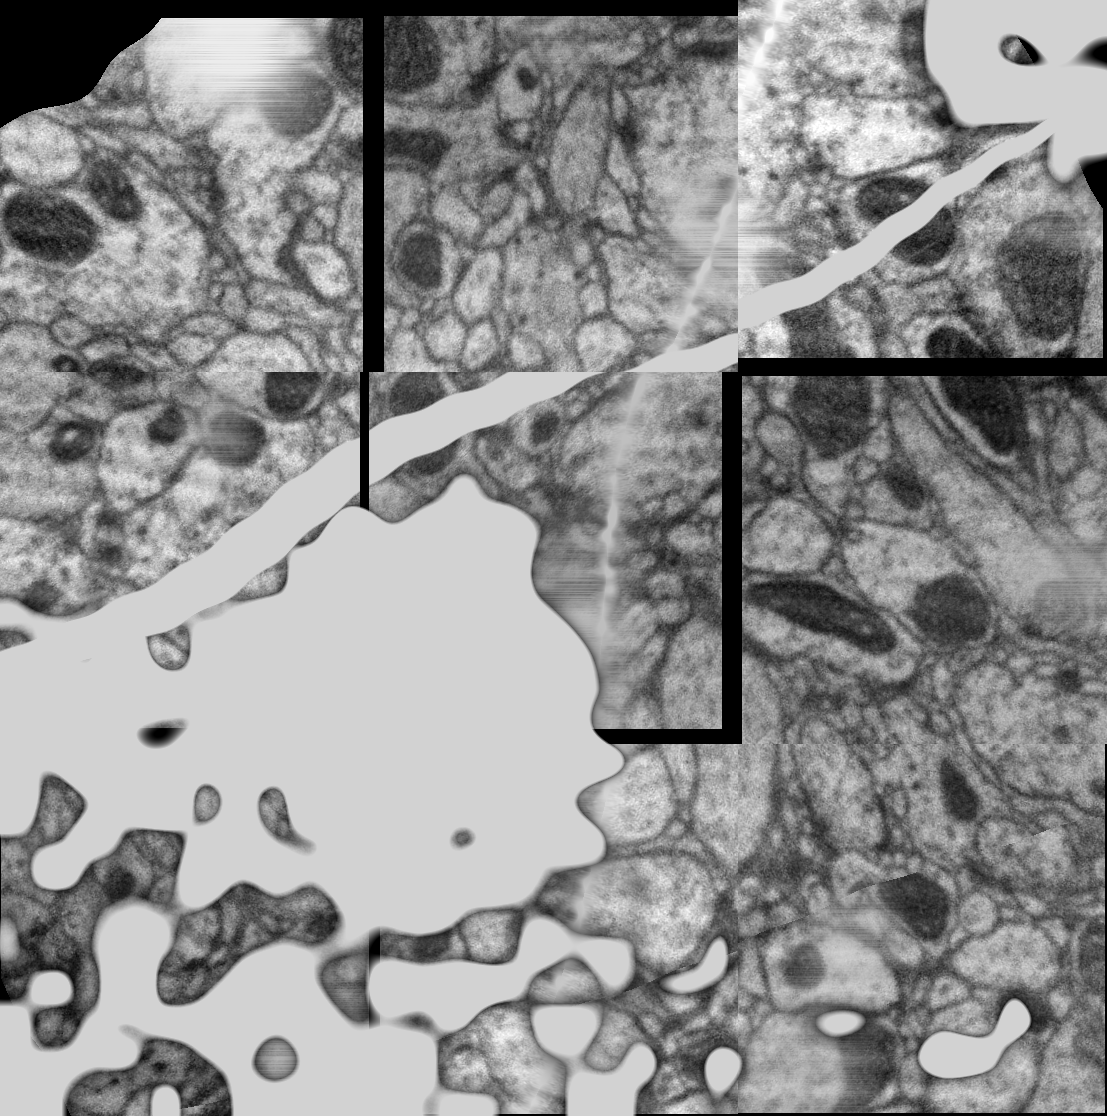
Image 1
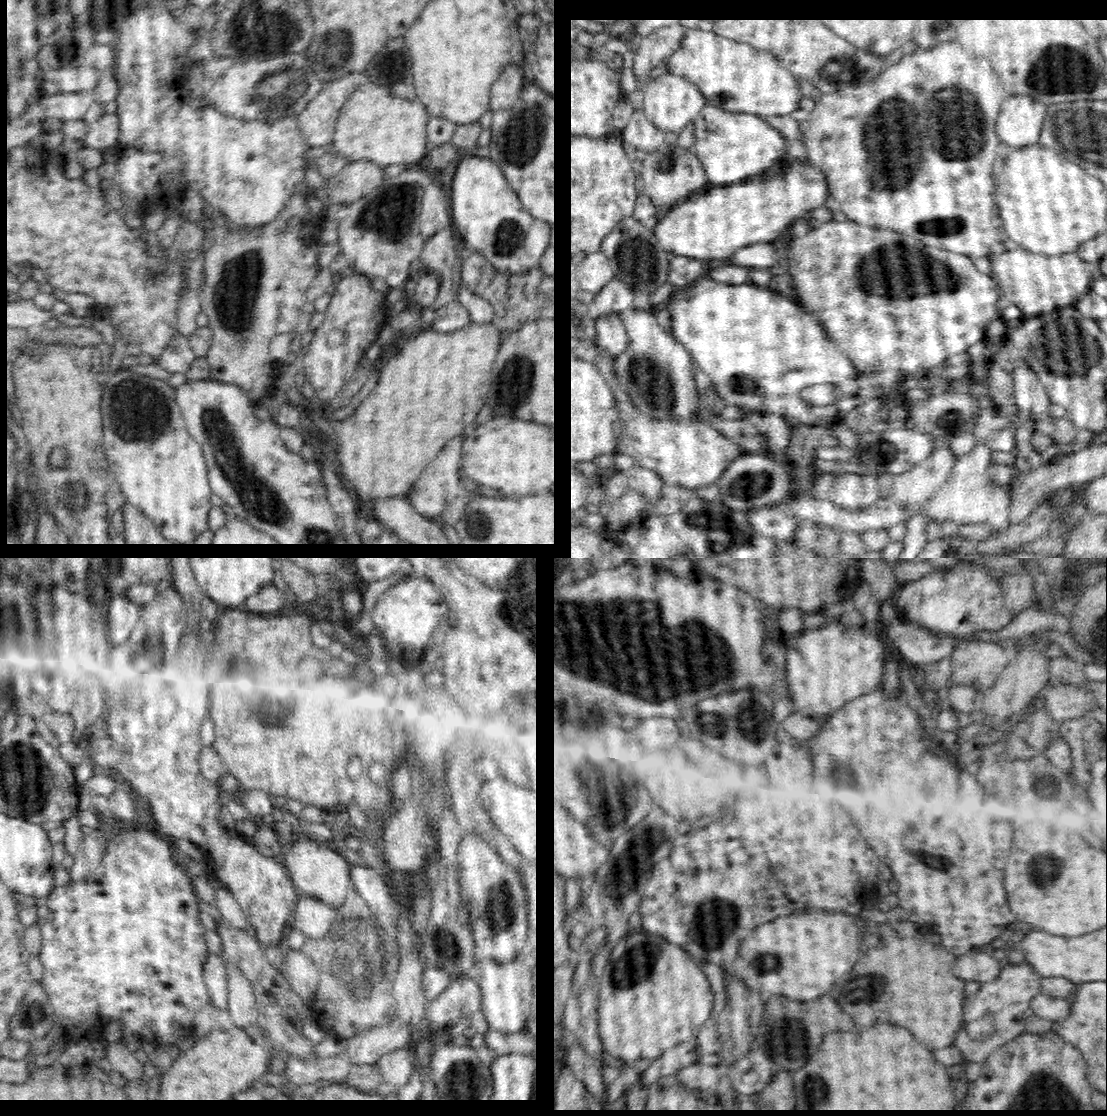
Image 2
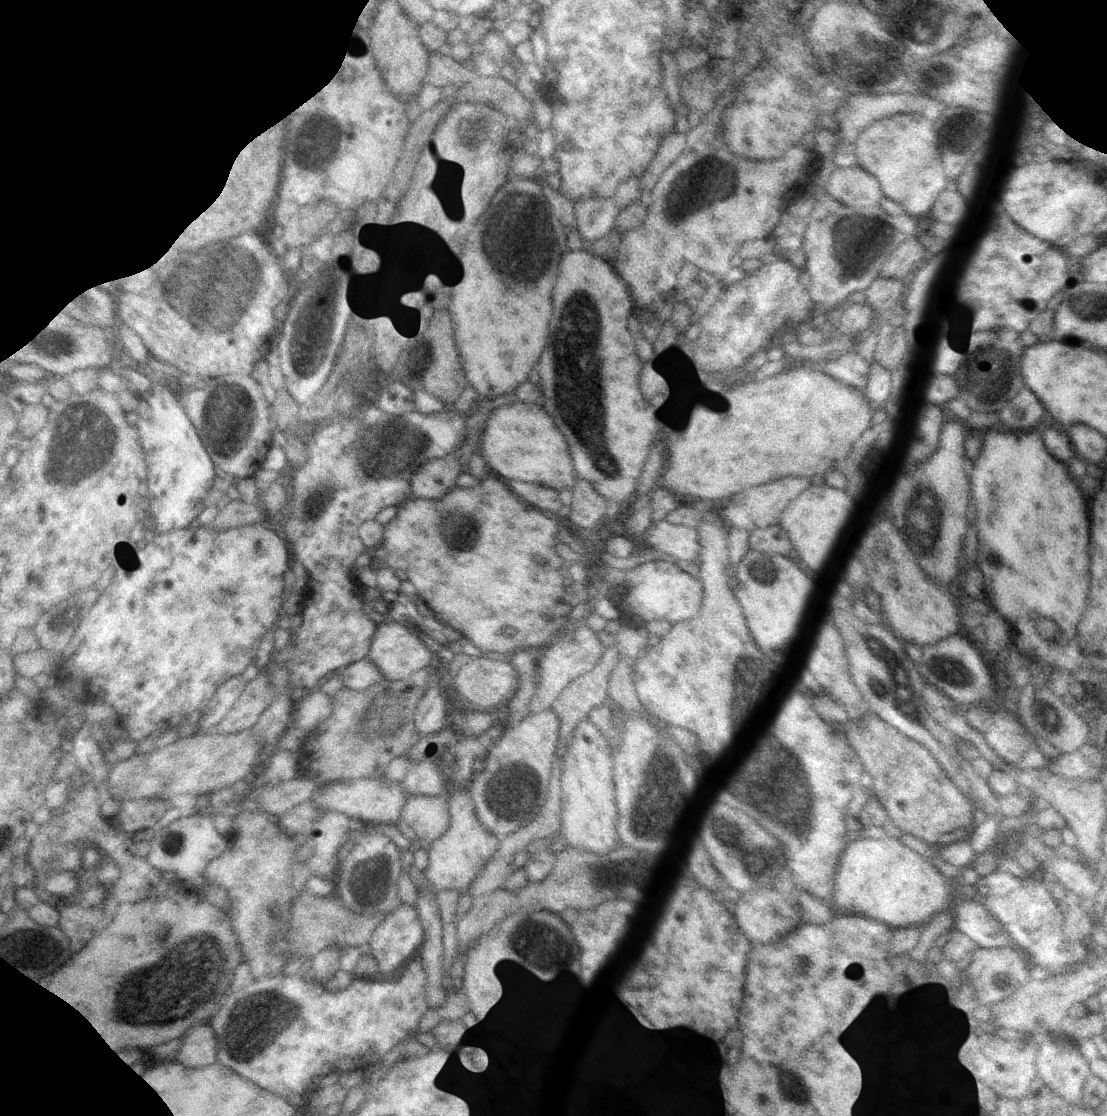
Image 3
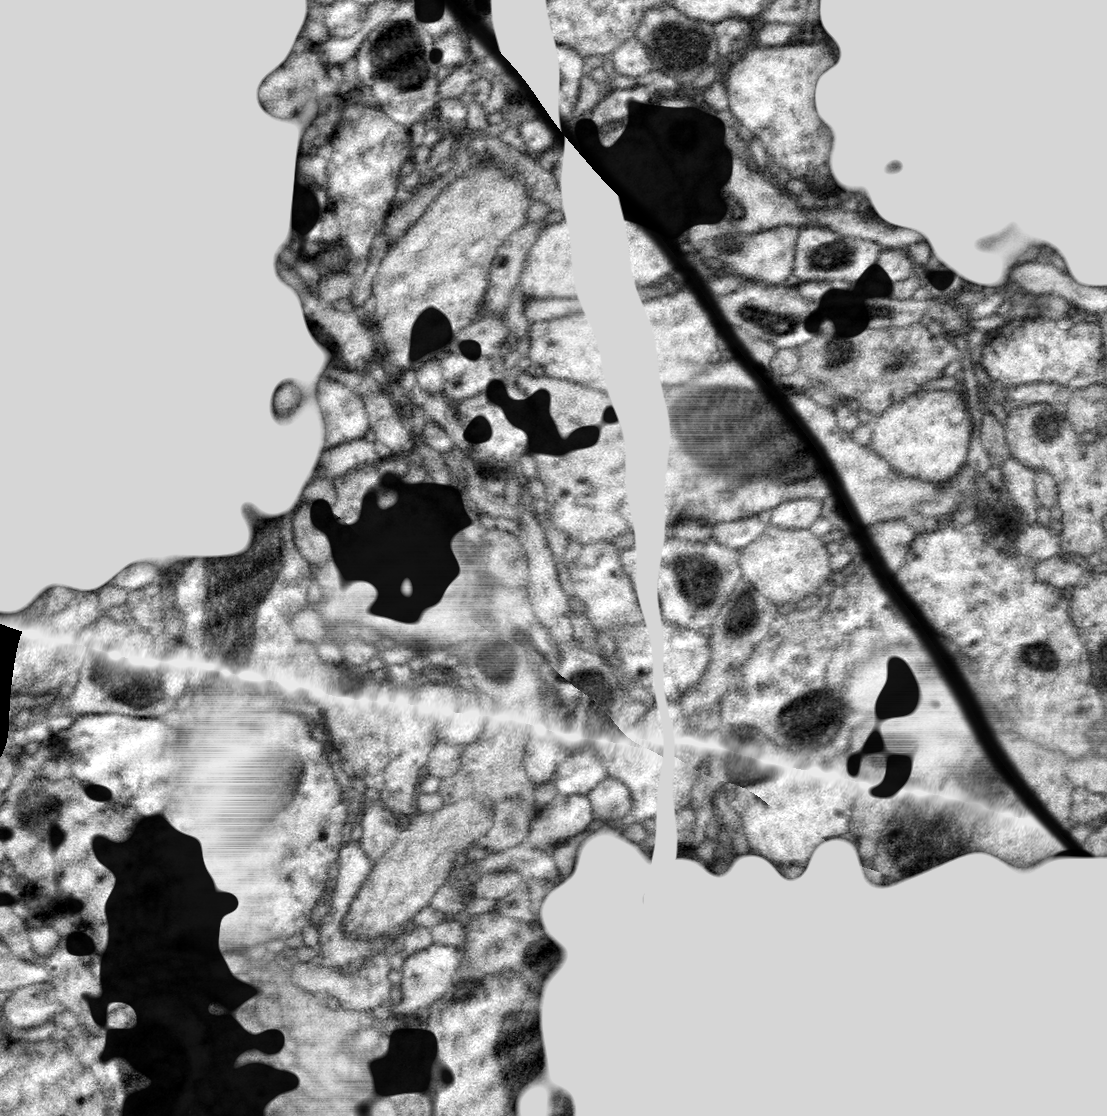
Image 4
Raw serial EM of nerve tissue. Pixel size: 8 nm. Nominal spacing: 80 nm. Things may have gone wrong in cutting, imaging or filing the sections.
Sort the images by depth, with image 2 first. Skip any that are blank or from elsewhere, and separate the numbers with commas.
2, 3, 1, 4

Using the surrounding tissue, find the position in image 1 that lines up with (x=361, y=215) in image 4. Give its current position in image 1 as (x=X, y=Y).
(x=819, y=744)

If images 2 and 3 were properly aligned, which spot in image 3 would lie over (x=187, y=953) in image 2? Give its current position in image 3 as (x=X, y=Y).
(x=222, y=659)

